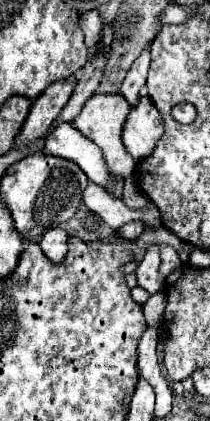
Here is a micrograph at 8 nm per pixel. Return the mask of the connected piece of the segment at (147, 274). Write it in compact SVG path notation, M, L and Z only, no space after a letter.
M148 245L146 255L142 263L136 269L138 285L144 287L148 293L158 293L162 289L160 285L160 245Z

